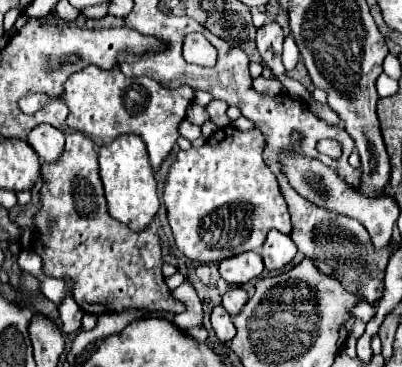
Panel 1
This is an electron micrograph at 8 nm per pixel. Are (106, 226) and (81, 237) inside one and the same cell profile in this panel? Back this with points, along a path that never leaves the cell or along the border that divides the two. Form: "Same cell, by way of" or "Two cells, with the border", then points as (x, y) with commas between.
Same cell, by way of (93, 230)

